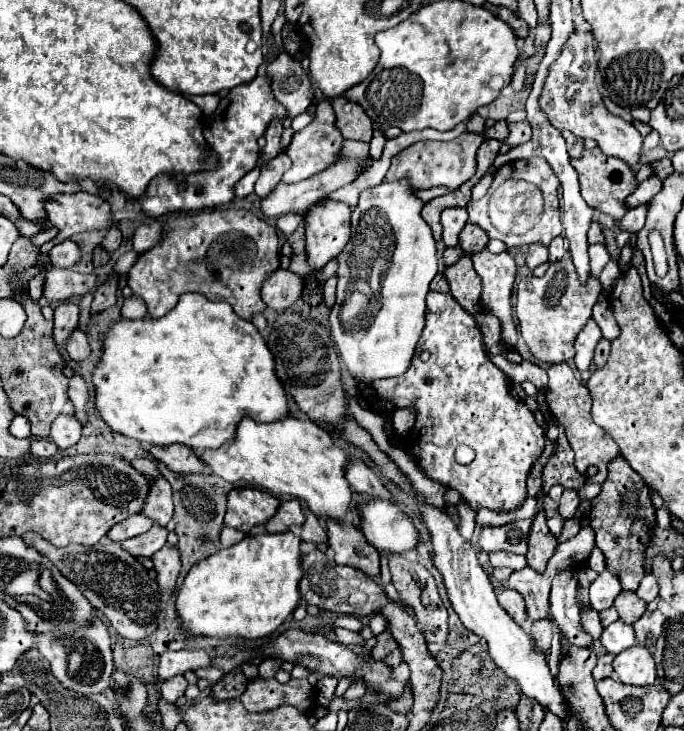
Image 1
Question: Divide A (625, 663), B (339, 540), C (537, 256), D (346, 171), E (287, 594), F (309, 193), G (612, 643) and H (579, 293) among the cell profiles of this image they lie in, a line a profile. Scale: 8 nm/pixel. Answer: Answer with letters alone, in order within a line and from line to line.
A
B
C
D F
E
G
H

